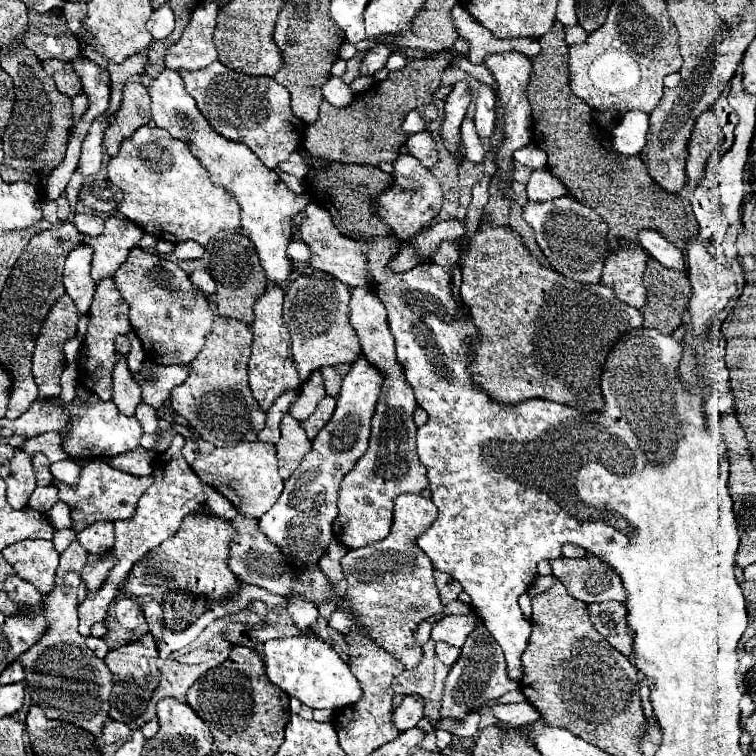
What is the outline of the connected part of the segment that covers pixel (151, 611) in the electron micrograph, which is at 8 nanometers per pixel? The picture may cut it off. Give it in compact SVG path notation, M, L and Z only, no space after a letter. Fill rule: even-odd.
M152 599L152 601L146 601L142 609L146 615L146 623L150 627L150 633L156 639L160 639L162 637L162 607L160 607L160 603L156 599Z

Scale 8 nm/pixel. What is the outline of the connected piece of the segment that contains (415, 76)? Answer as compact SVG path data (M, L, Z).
M440 53L424 59L408 59L402 69L390 71L388 77L368 91L358 93L346 109L336 109L328 101L320 105L320 117L316 123L308 125L304 147L312 157L322 161L340 161L340 163L360 163L378 167L380 161L392 163L398 157L400 147L406 141L406 135L398 133L408 111L428 105L440 87L444 69L452 63L450 53Z

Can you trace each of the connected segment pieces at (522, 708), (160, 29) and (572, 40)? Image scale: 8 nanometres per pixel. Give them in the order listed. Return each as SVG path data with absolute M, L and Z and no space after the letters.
M522 701L522 703L498 703L494 707L490 707L492 715L498 719L498 721L504 721L504 723L512 723L512 725L524 725L528 721L536 721L540 717L540 713L528 703L528 701Z
M168 5L158 7L158 9L150 15L150 19L148 19L148 23L146 23L146 29L152 33L154 39L164 39L164 37L168 37L168 35L174 31L174 13L172 13L172 9L170 9Z
M580 25L566 27L566 29L564 29L564 33L566 33L566 45L568 45L568 47L578 45L578 43L584 43L584 41L586 41L586 37L588 37L588 33L586 33Z

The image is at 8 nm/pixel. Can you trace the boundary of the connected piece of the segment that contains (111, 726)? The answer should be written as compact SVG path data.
M109 721L104 726L100 739L105 744L112 744L120 739L128 739L131 733L132 730L127 724L118 721Z

